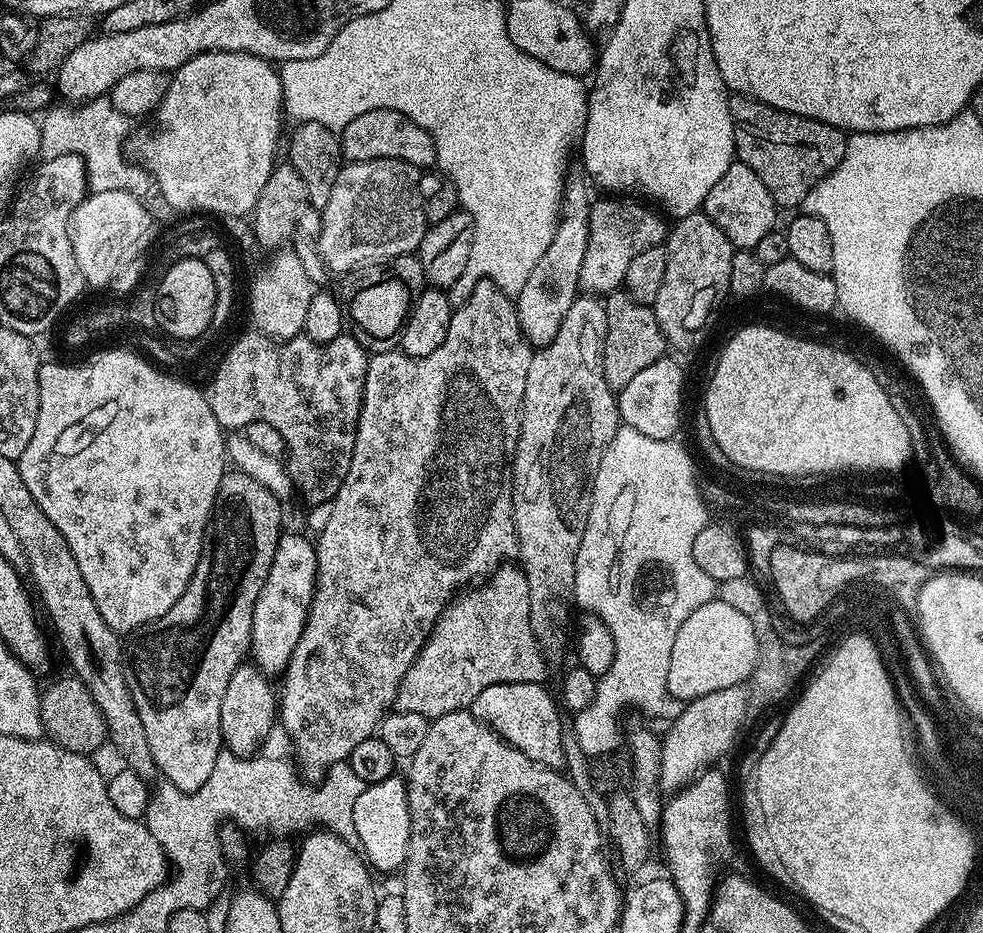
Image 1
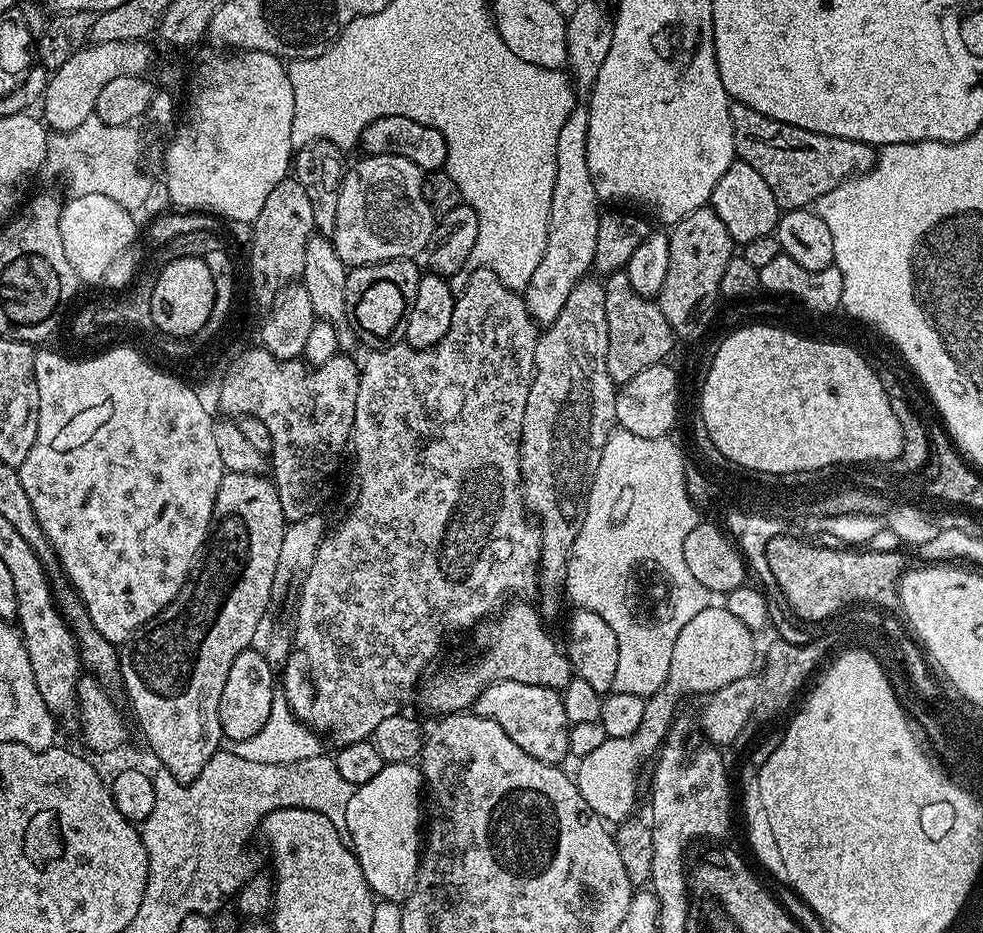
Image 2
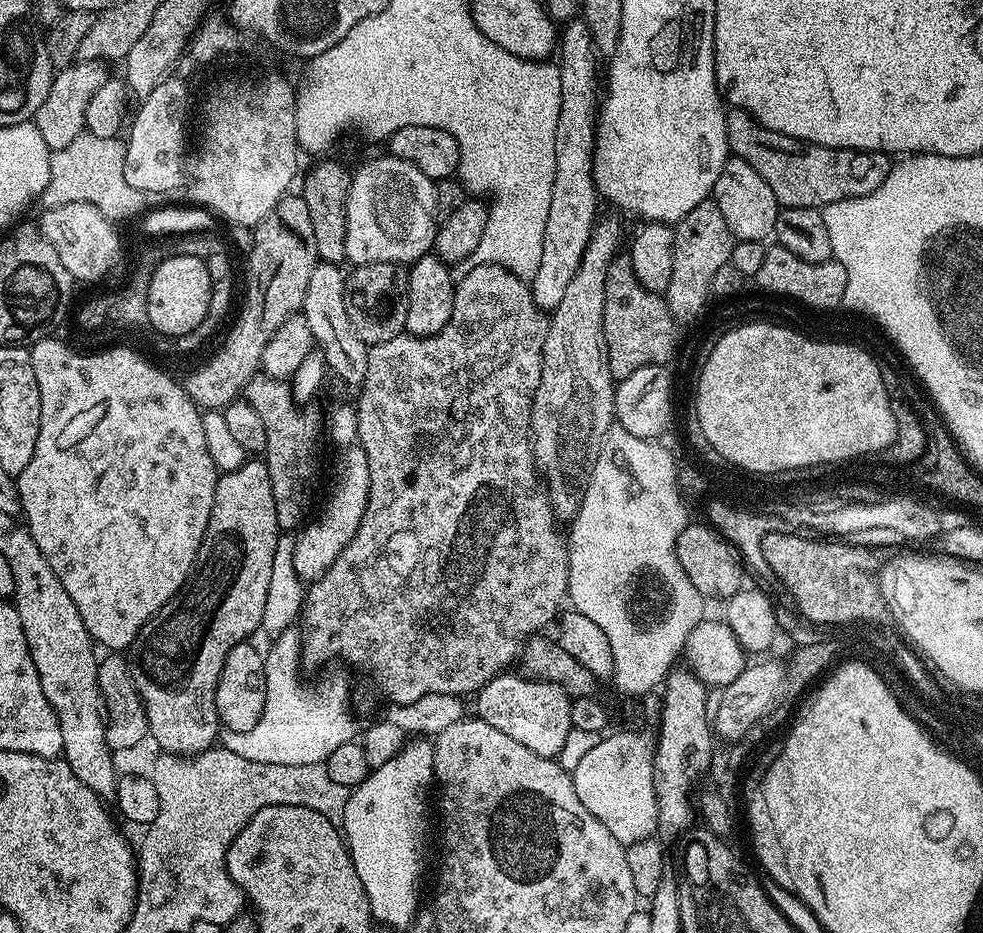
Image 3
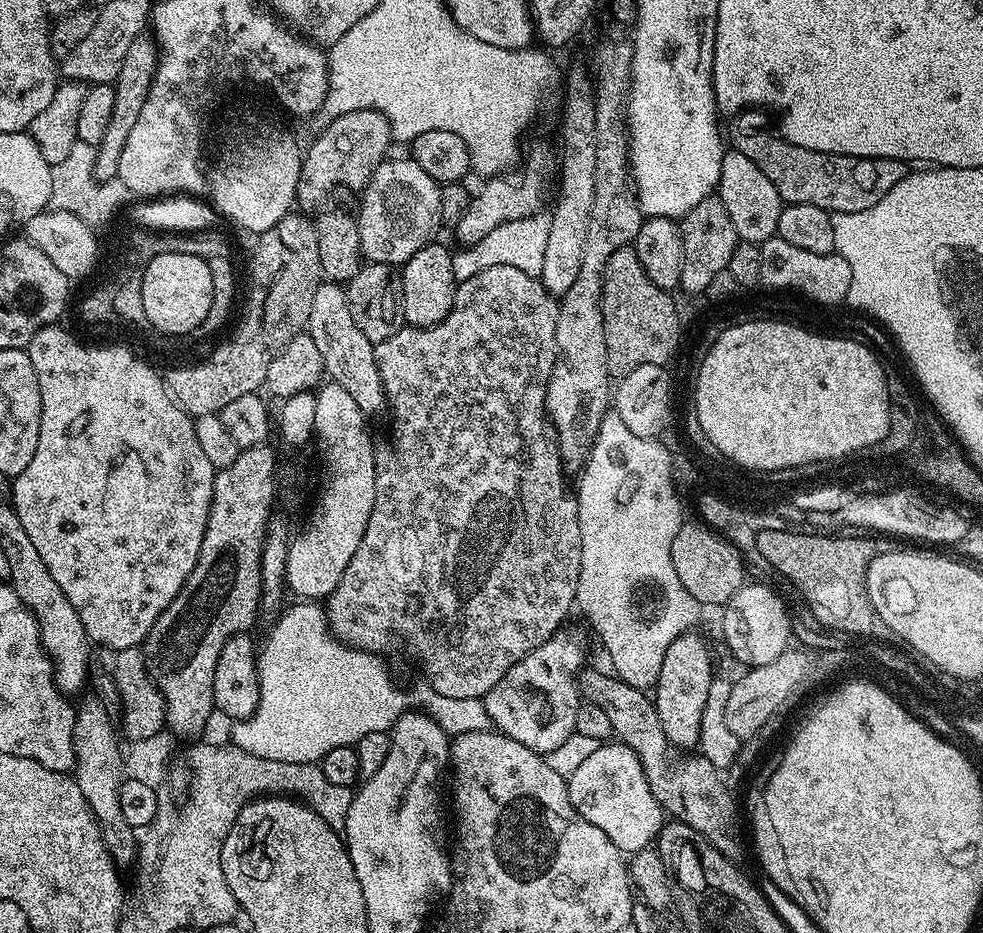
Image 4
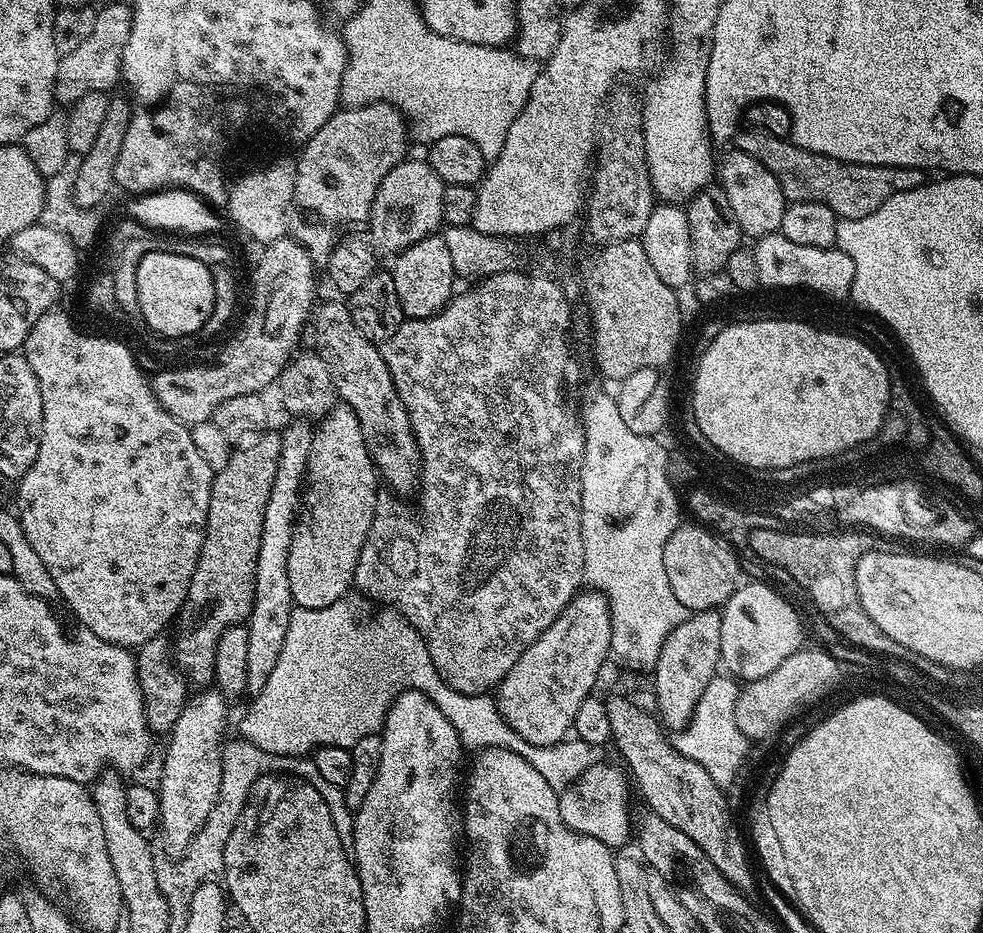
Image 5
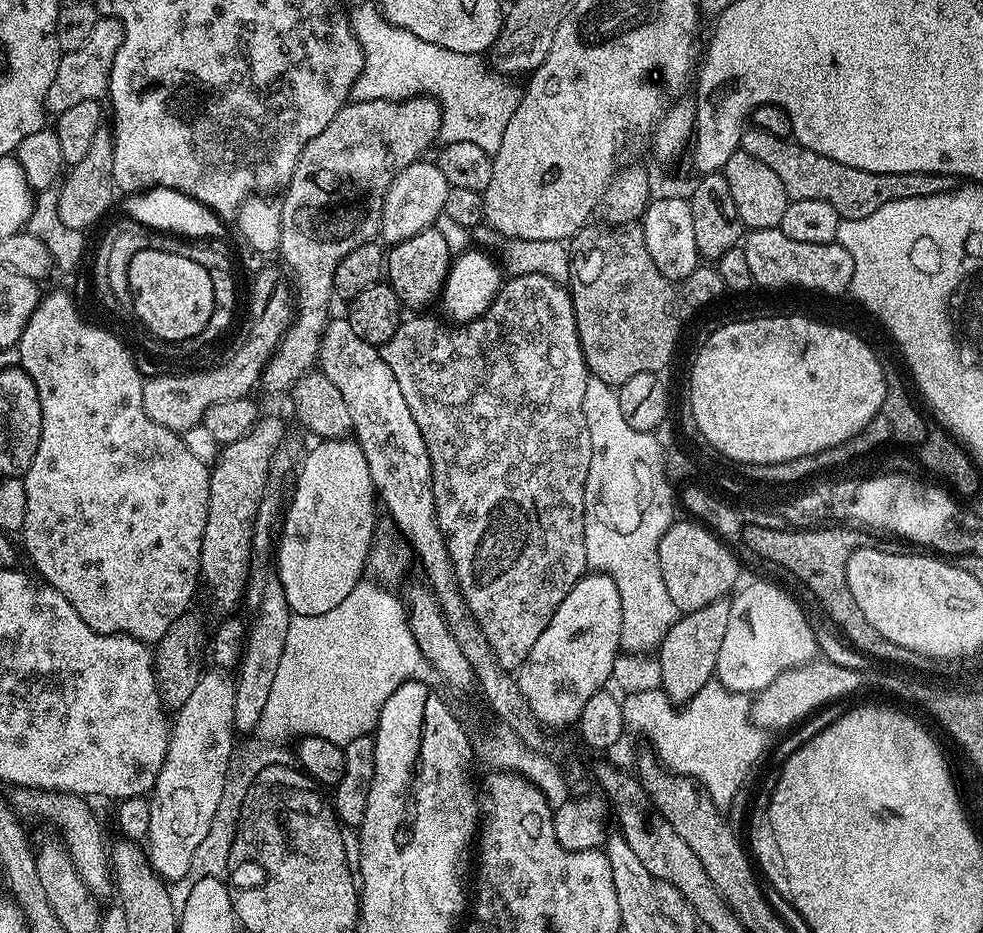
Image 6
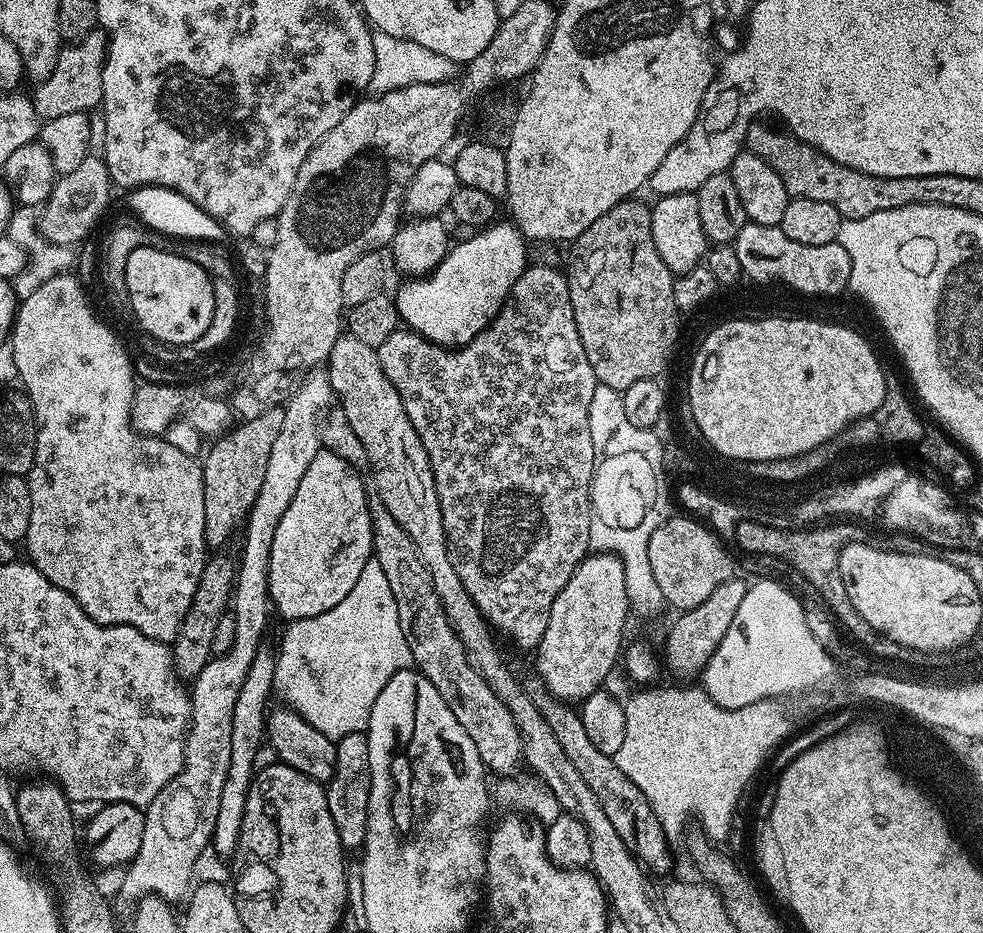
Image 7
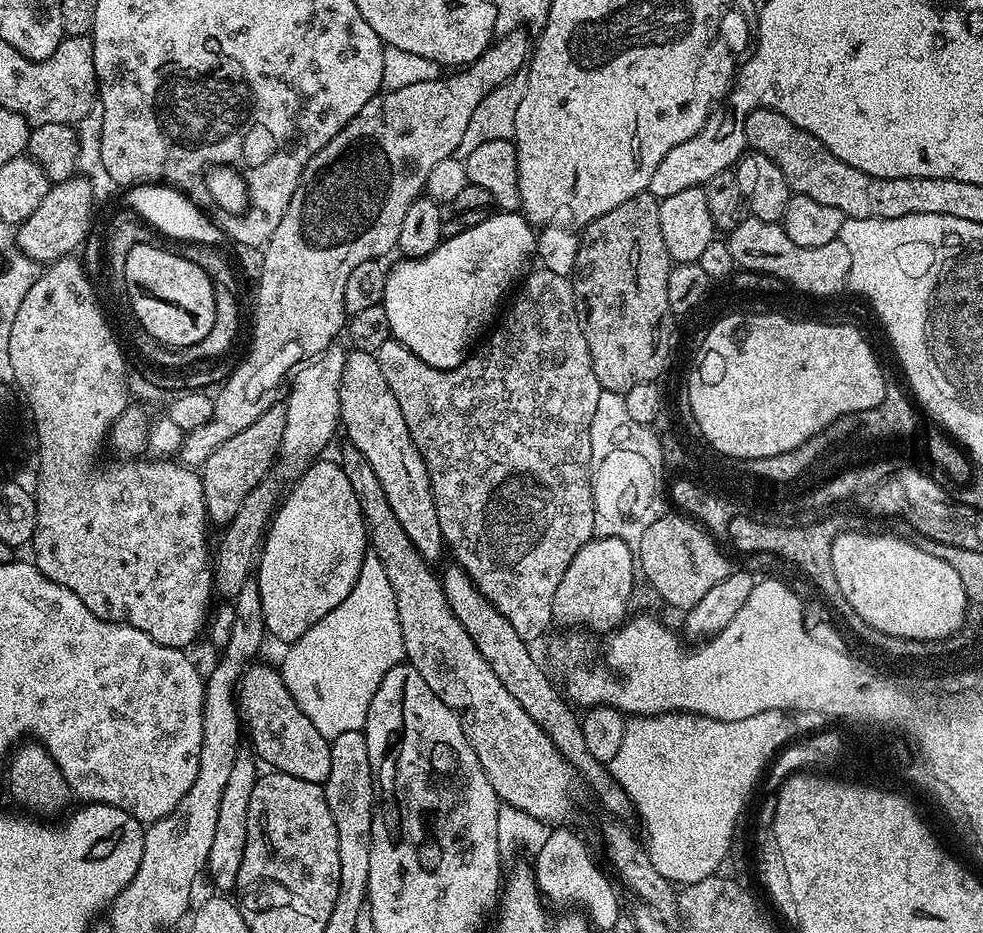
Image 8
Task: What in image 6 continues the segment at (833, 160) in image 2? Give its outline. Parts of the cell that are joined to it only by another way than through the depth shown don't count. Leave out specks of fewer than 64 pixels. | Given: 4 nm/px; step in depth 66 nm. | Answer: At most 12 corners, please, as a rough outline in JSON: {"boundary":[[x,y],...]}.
{"boundary":[[745,127],[739,151],[770,166],[789,200],[841,220],[954,187],[935,172],[874,174]]}

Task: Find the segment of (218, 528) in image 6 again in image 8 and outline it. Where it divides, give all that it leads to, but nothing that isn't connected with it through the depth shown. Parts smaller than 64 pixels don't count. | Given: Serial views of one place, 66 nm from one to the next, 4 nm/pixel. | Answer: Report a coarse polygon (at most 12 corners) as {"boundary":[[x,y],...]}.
{"boundary":[[277,402],[202,469],[213,525],[271,473],[286,410]]}

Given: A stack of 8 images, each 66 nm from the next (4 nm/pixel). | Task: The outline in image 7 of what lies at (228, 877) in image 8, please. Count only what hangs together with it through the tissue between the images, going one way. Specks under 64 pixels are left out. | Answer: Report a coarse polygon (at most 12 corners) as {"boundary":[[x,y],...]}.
{"boundary":[[275,655],[254,656],[234,704],[211,847],[233,857],[266,738]]}

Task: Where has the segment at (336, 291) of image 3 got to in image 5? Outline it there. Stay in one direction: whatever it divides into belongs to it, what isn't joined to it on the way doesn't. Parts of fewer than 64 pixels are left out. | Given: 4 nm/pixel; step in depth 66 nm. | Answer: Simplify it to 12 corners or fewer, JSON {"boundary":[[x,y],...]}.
{"boundary":[[347,303],[314,312],[315,351],[379,479],[408,498],[420,451],[379,347]]}

